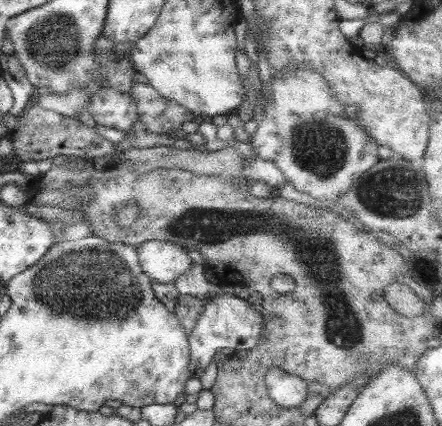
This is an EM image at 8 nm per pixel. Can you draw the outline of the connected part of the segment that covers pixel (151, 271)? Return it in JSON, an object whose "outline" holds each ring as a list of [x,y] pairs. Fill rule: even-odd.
{"outline":[[[149,240],[136,247],[136,257],[141,272],[151,282],[173,284],[193,265],[186,250],[168,241]]]}

